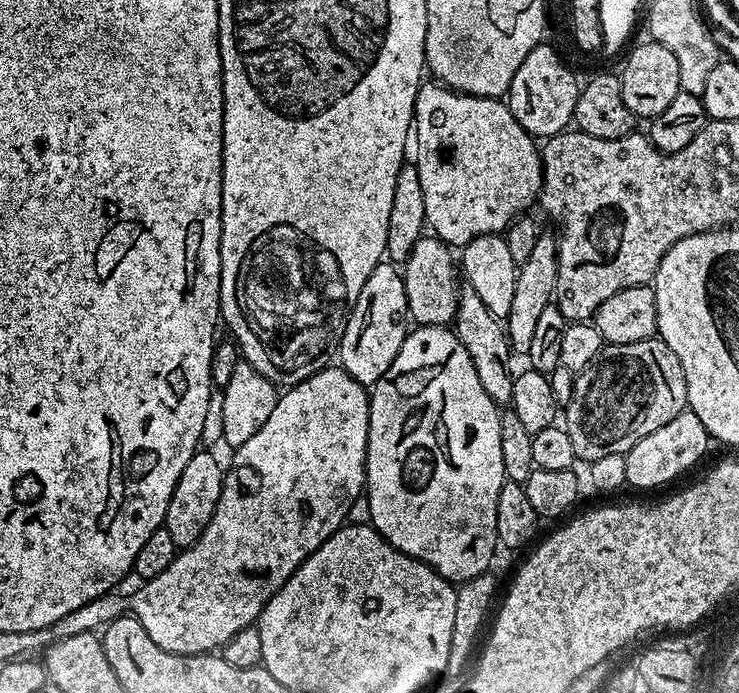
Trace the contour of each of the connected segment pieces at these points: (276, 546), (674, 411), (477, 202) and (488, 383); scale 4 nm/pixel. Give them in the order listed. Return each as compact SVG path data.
M339 366L322 368L292 388L283 389L277 395L274 410L270 410L270 418L266 418L266 422L262 422L260 429L254 434L250 434L250 438L246 438L246 442L235 445L233 452L236 453L232 456L232 465L227 465L218 506L214 506L214 514L202 530L200 537L196 539L195 544L177 551L174 562L170 562L170 566L166 566L166 570L162 570L162 574L143 581L139 585L141 588L136 593L131 593L131 615L136 616L138 622L142 622L146 634L150 634L150 638L154 638L154 642L158 642L158 646L162 646L162 650L173 652L179 656L193 656L199 652L212 654L222 649L224 644L230 642L240 630L255 625L259 621L266 602L270 602L270 598L288 581L290 574L294 574L294 570L306 557L314 550L318 550L318 546L322 546L322 542L326 542L326 538L330 538L342 527L346 521L350 504L366 488L364 467L368 453L369 399L369 389L354 378L350 378L350 374L345 368Z
M664 340L605 343L598 358L576 373L574 394L562 408L562 427L570 434L577 461L591 462L606 454L626 454L646 434L654 434L687 408L686 378L678 354Z
M421 83L414 117L414 163L426 197L427 227L449 246L463 246L479 236L503 233L531 204L533 207L537 203L544 181L541 149L534 137L518 126L518 118L514 118L503 99L465 96L439 83L431 83Z
M464 286L459 289L459 300L454 319L454 336L459 340L460 347L470 354L470 362L482 378L482 390L490 394L490 398L498 406L511 405L513 373L508 373L508 356L510 357L510 345L505 325L490 310L486 310L482 298L474 294L474 290Z

